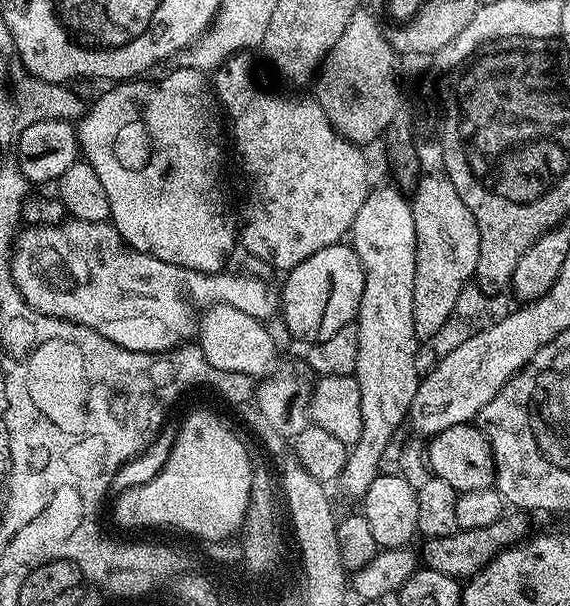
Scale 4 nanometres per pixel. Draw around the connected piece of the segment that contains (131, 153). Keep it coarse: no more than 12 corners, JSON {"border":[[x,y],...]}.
{"border":[[205,72],[76,125],[131,249],[220,273],[224,117]]}

